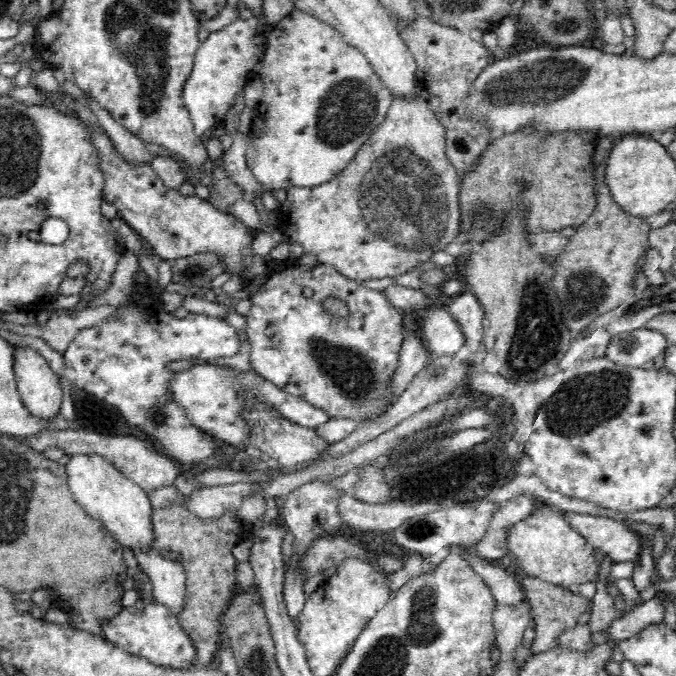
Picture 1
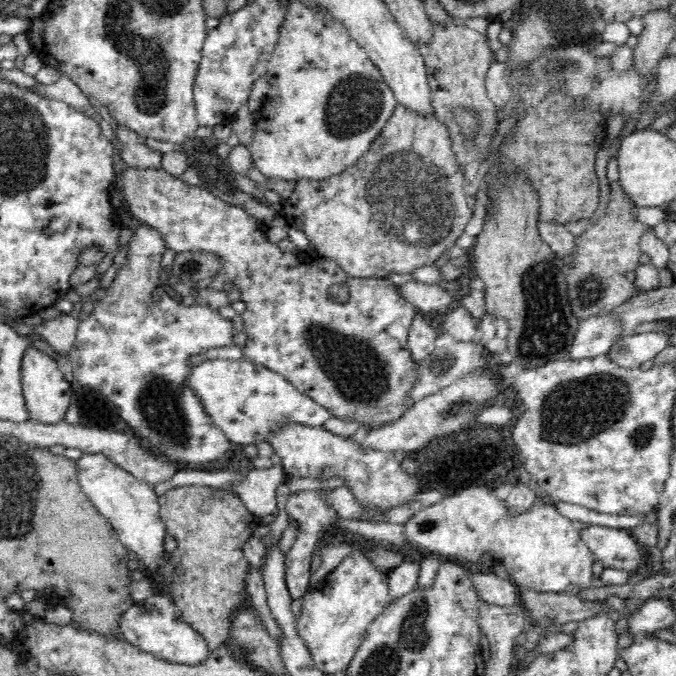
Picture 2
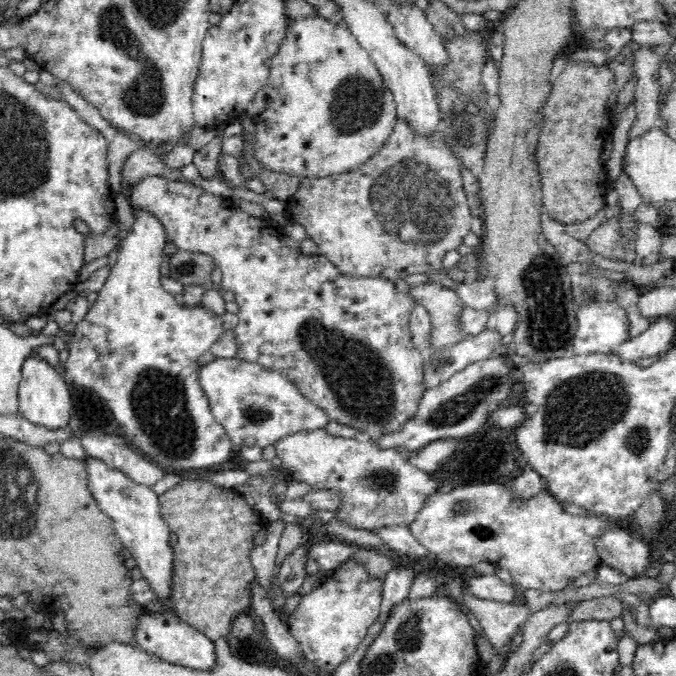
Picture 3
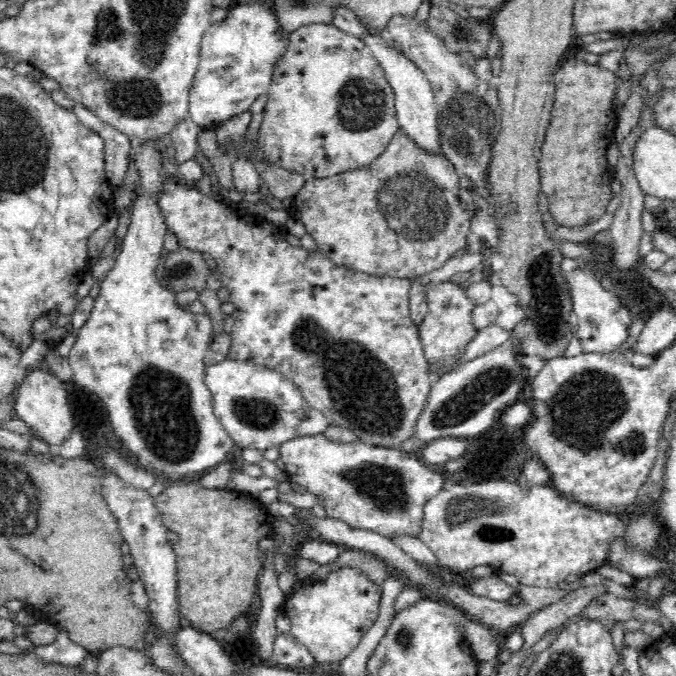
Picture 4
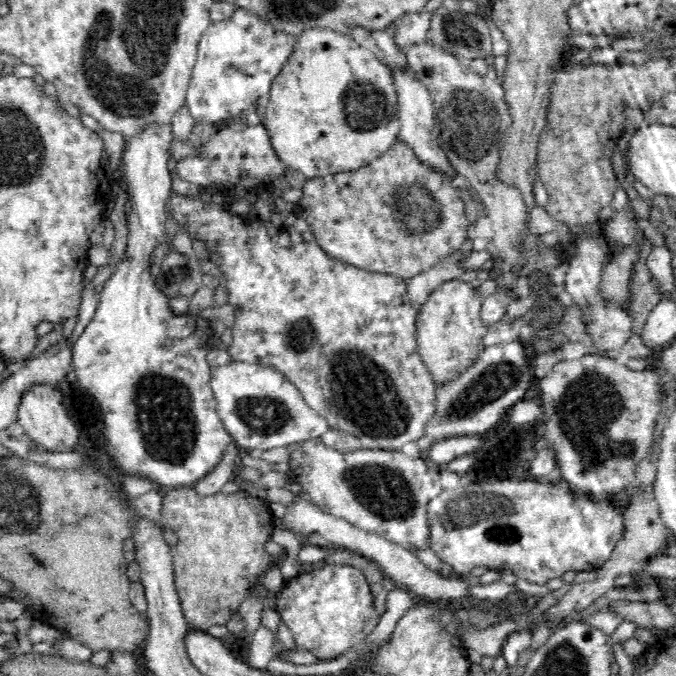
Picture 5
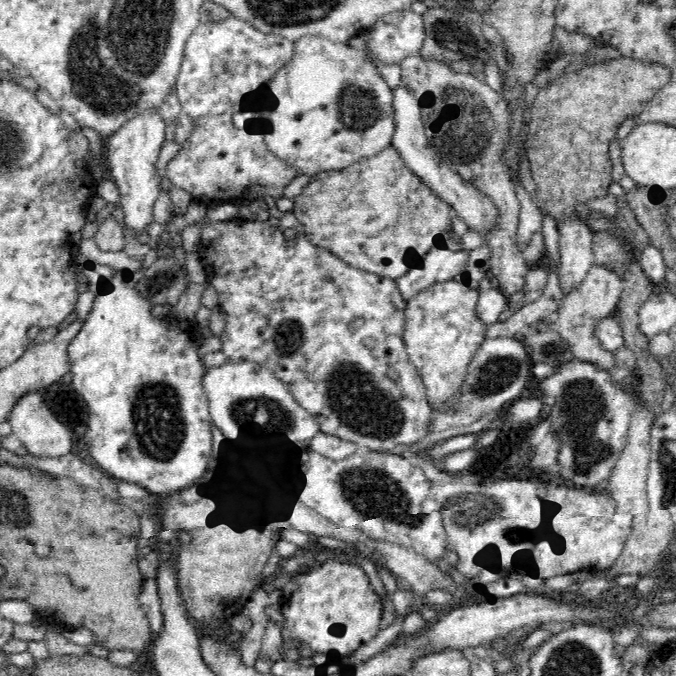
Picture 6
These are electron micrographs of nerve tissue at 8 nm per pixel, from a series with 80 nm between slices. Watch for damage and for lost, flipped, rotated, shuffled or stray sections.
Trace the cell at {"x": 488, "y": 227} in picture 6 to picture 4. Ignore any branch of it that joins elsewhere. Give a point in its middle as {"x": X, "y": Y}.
{"x": 416, "y": 107}

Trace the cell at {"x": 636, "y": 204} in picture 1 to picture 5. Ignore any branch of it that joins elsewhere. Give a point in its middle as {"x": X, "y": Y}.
{"x": 667, "y": 160}

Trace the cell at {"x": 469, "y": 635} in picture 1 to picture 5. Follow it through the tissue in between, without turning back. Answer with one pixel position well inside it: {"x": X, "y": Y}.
{"x": 419, "y": 653}

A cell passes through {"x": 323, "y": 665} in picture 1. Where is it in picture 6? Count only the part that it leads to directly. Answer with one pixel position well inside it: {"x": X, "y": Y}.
{"x": 333, "y": 610}

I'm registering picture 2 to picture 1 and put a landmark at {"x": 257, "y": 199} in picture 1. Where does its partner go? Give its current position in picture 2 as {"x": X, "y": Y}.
{"x": 262, "y": 193}

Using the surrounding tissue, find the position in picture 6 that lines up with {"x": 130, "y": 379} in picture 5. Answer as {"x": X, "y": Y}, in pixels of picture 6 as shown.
{"x": 121, "y": 379}

